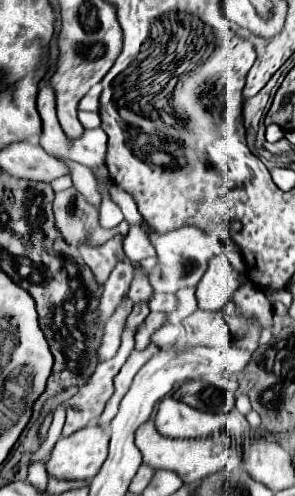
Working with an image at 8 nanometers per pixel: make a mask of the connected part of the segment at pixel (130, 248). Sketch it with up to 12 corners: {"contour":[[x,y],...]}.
{"contour":[[139,226],[129,230],[123,248],[129,260],[155,256],[147,234]]}

